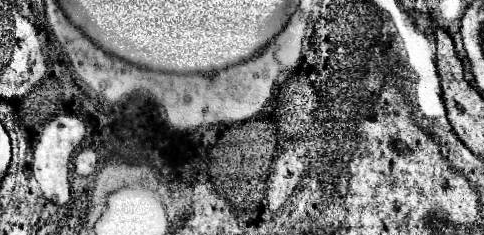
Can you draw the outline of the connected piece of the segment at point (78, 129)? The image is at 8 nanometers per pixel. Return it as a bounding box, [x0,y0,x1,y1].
[33,115,85,205]

